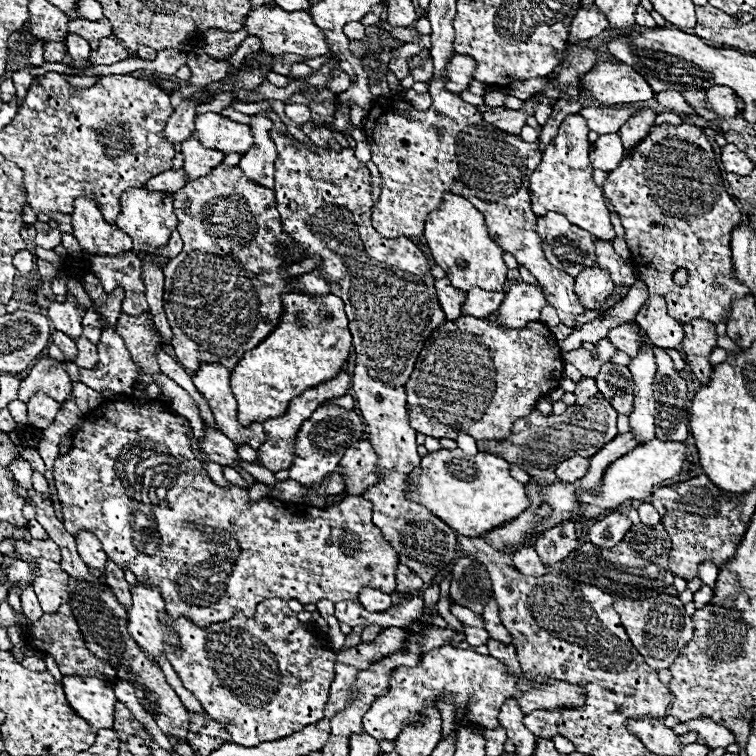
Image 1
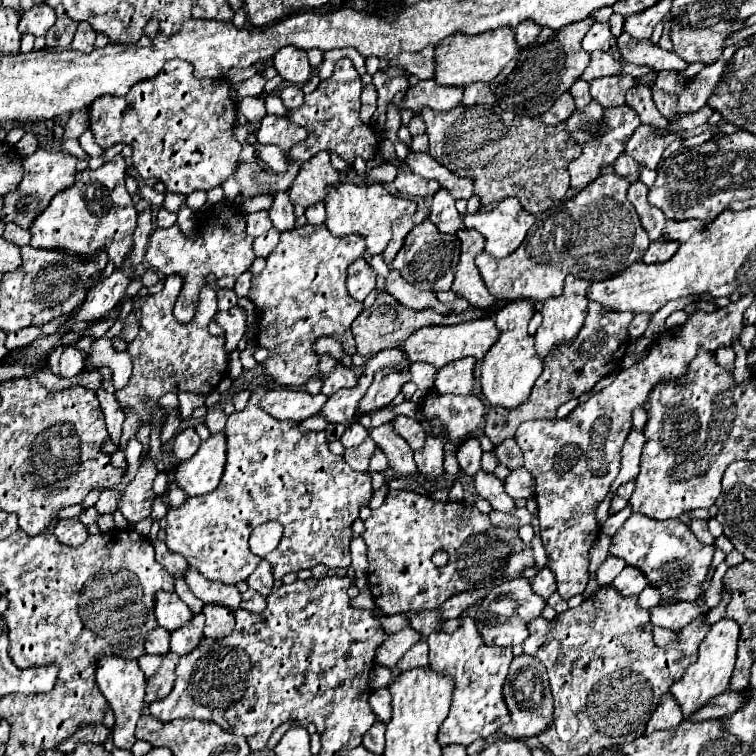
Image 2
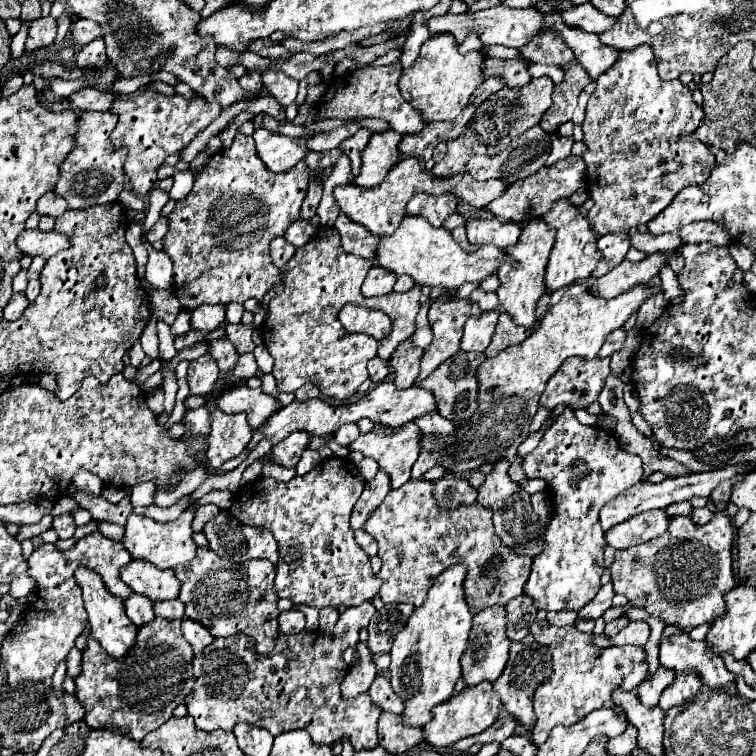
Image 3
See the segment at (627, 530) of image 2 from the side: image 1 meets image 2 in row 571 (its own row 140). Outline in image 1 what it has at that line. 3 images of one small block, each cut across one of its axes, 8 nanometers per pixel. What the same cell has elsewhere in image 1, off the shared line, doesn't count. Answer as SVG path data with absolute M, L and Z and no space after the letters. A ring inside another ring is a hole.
M660 124L650 128L650 134L640 140L628 156L622 158L618 168L608 174L602 186L604 196L620 214L622 226L626 230L626 244L632 250L632 266L640 272L638 276L644 280L648 294L664 296L668 314L680 324L690 320L708 320L712 324L726 322L732 302L750 294L748 288L738 284L730 274L730 234L736 226L740 226L742 214L726 192L722 178L712 176L720 176L720 168L716 164L712 144L702 128ZM680 268L688 270L688 284L684 288L672 282L672 274Z

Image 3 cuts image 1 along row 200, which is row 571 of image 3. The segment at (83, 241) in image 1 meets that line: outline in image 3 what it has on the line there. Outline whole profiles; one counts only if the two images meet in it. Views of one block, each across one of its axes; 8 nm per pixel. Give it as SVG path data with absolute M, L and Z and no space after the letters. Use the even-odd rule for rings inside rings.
M86 566L78 568L76 584L82 588L82 598L84 598L84 606L86 606L86 612L88 612L88 622L92 626L92 632L90 632L92 638L100 640L100 646L108 654L112 654L114 658L124 656L132 648L132 644L136 640L136 630L138 630L138 628L134 628L132 620L126 616L124 600L120 600L118 596L110 594L106 590L106 586L102 584L102 576L98 572L86 568Z

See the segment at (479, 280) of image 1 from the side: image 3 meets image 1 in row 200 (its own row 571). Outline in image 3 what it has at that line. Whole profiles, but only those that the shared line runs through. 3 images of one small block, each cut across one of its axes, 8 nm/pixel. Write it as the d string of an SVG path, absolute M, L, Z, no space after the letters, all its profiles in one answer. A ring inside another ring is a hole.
M454 564L438 574L426 602L414 610L392 644L390 682L406 706L402 714L406 726L422 728L428 724L432 720L430 710L452 696L454 684L460 678L460 656L466 650L472 628L472 612L464 594L466 576L468 568L464 564Z

